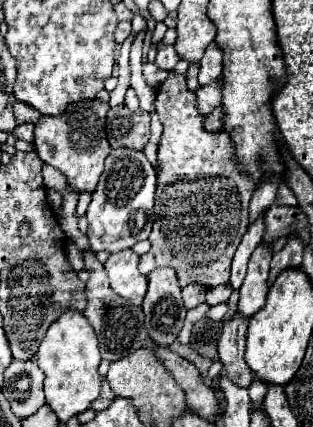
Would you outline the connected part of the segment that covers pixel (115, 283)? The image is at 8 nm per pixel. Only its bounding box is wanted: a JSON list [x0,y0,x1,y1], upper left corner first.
[106,250,146,306]

